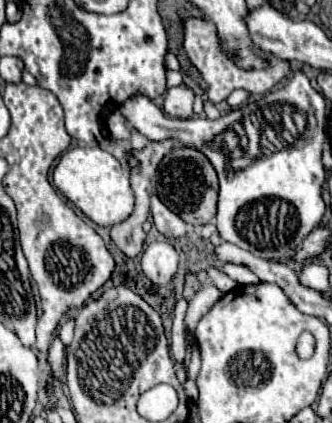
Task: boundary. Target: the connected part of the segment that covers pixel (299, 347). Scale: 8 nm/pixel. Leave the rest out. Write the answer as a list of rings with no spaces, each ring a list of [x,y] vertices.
[[[301,334],[296,345],[297,355],[301,359],[310,358],[315,349],[315,339],[311,334]]]

